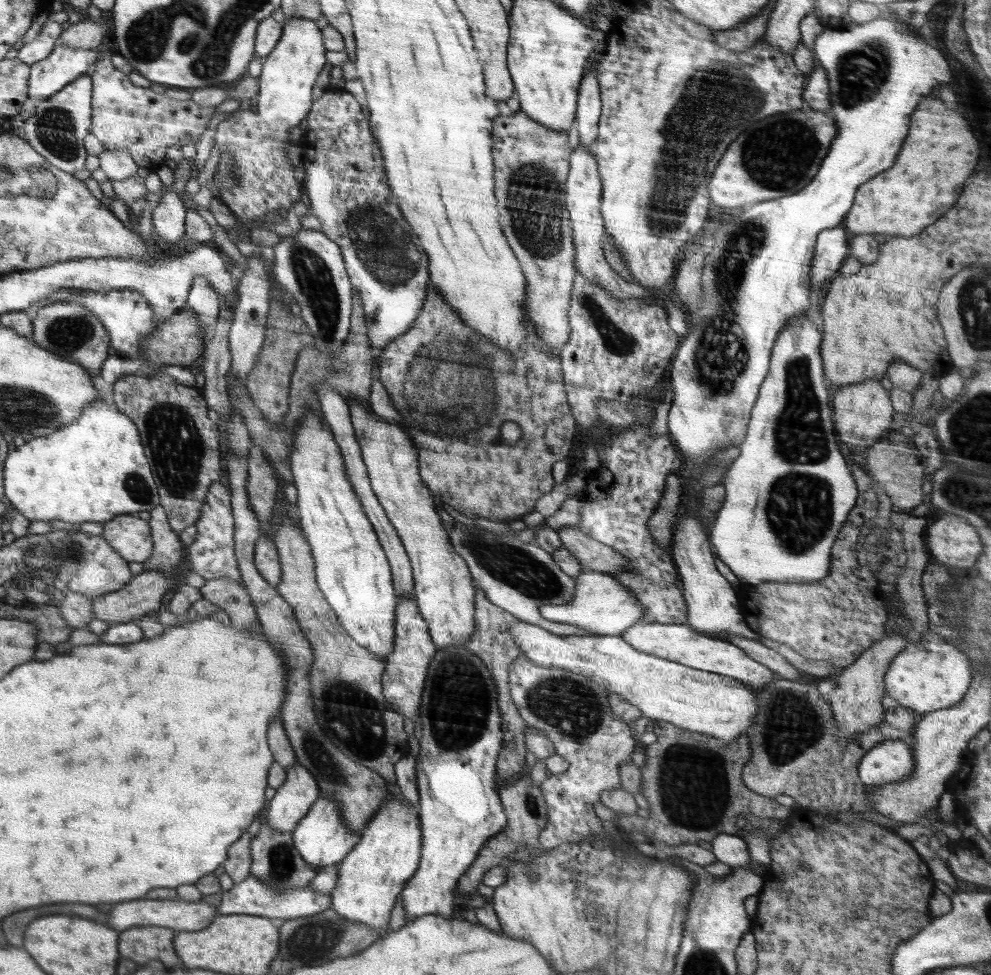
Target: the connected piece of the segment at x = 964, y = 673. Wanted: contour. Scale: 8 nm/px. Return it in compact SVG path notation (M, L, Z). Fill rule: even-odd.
M928 630L922 634L922 640L918 644L906 646L905 650L892 660L884 675L884 684L889 698L921 714L950 708L961 702L972 677L968 658L958 652L958 648Z

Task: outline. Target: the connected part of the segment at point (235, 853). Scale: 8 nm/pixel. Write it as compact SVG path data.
M246 830L236 842L233 842L228 847L224 870L236 884L251 875L251 864L253 861L251 855L252 839L251 835L248 834L248 830Z

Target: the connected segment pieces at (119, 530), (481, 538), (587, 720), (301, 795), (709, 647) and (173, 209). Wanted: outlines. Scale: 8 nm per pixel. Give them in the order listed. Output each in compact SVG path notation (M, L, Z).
M123 514L103 525L101 536L128 562L144 563L153 556L152 527L141 516Z
M455 521L454 525L446 526L446 530L455 551L466 561L469 571L473 576L473 582L477 584L478 588L483 590L487 599L492 602L492 604L507 610L510 614L514 615L518 621L541 626L542 629L548 630L552 634L560 636L589 634L582 629L578 629L578 626L566 622L548 621L540 614L541 606L546 606L551 603L556 606L560 606L561 604L566 605L573 600L575 582L573 577L562 572L562 569L554 562L552 555L544 551L535 542L523 542L516 537L494 533L479 526L465 527L457 521Z
M519 656L510 666L509 685L512 701L527 726L541 730L552 741L555 753L569 762L566 772L548 776L539 786L548 809L546 826L538 838L541 847L550 850L566 843L592 842L596 837L603 837L607 825L594 812L593 806L600 803L600 793L621 786L620 766L631 763L630 755L634 752L638 739L632 725L626 724L612 712L606 689L589 678L566 669L536 666Z
M294 764L285 773L286 780L268 803L264 821L275 831L292 833L321 792L314 775L300 764Z
M638 622L626 629L620 636L624 642L640 652L666 658L692 669L732 677L756 690L778 677L773 670L754 661L740 648L729 644L727 641L716 639L714 636L698 634L691 630L688 624Z
M164 192L154 208L152 220L155 234L166 244L176 243L184 236L186 212L183 202L175 192Z

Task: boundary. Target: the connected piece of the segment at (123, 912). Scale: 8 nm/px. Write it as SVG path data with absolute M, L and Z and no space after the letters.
M132 900L122 902L110 912L110 926L114 930L128 930L132 926L166 926L174 930L202 930L216 918L216 908L206 902L182 902L172 900Z

